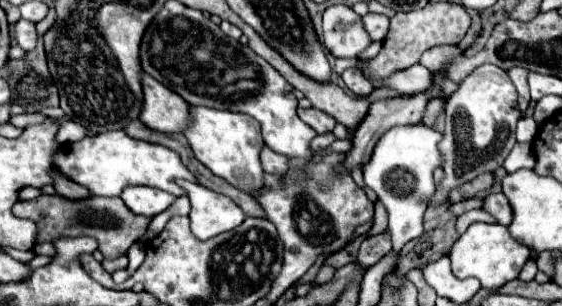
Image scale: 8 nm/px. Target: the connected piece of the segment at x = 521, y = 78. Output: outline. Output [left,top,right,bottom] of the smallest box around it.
[509,67,531,115]

